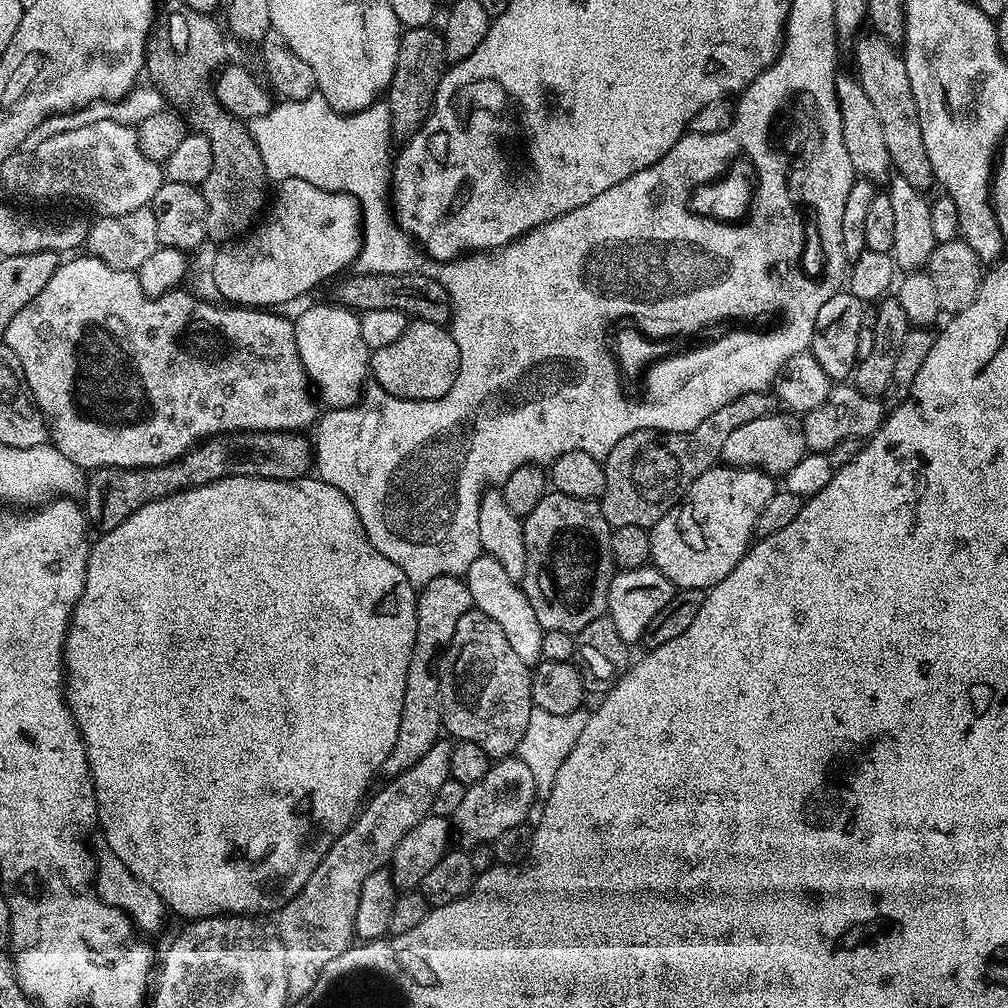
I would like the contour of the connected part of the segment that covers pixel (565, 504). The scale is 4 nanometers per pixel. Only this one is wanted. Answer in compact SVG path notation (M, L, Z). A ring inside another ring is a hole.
M548 490L545 491L543 498L538 502L538 506L534 506L534 510L530 510L530 514L523 517L522 523L524 526L524 541L526 542L526 566L524 567L522 587L526 594L526 598L534 606L534 614L538 618L538 622L541 626L546 630L562 630L563 632L575 634L586 626L590 626L590 622L594 622L599 616L605 615L608 611L610 582L614 575L612 551L610 550L610 538L612 537L613 527L606 522L606 518L602 514L599 503L594 500L570 498L570 494L562 494L555 490Z

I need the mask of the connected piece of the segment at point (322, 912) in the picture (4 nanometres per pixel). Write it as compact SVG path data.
M441 738L426 750L426 754L422 754L422 758L418 758L418 762L414 762L414 766L410 766L410 770L391 777L385 788L377 787L359 809L352 825L330 846L303 890L280 909L278 935L286 950L288 994L293 1001L310 994L314 982L318 982L318 974L322 974L338 954L353 947L354 914L358 914L362 882L366 882L374 870L385 867L391 861L398 842L402 842L402 838L406 838L422 818L430 815L442 782L450 779L451 753L452 744Z

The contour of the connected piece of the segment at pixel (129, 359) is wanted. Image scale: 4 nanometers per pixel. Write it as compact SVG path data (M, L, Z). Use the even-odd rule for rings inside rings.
M91 254L83 255L68 258L73 260L65 259L54 278L50 278L50 282L42 286L38 295L29 304L22 306L18 314L14 314L14 322L10 322L2 334L3 343L8 344L22 362L24 381L28 384L32 399L44 413L51 443L62 454L66 454L74 466L82 470L157 468L163 464L172 464L209 436L222 436L229 432L299 432L311 429L317 423L318 400L303 368L298 346L295 345L295 326L287 315L276 310L201 300L192 290L183 292L184 288L180 286L171 292L163 292L161 296L147 296L135 271L115 268Z

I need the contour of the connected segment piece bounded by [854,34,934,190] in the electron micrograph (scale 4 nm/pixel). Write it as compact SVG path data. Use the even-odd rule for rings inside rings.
M875 34L863 36L855 41L857 44L854 72L862 90L866 90L871 104L874 105L879 121L882 122L886 149L892 159L891 167L897 175L904 176L911 186L927 190L926 188L933 187L934 184L932 167L930 158L926 158L926 146L922 146L922 126L918 122L918 110L914 94L910 90L910 74L906 74L906 62L903 55L888 40Z

